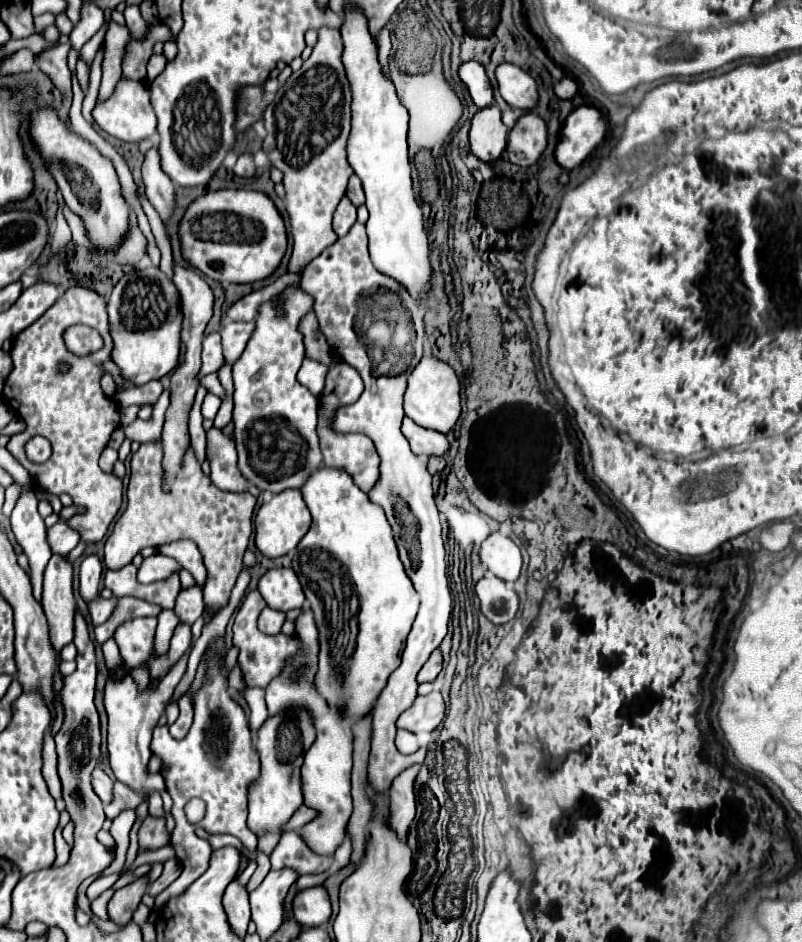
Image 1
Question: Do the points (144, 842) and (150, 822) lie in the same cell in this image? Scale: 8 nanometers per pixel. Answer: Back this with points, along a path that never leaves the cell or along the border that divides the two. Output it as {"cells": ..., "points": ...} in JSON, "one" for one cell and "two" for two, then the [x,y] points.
{"cells":"one","points":[[144,832]]}

